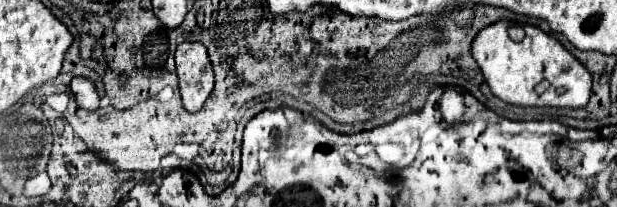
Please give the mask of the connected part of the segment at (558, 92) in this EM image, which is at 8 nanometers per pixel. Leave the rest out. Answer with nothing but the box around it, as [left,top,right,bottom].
[471,20,591,108]

